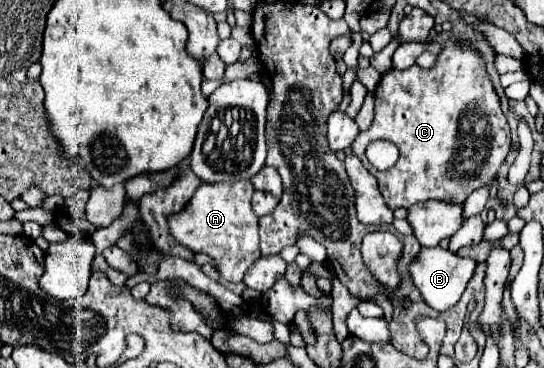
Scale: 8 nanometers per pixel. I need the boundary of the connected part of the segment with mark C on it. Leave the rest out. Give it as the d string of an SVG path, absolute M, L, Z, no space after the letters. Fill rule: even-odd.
M453 39L443 47L437 65L433 69L421 69L417 65L405 71L391 69L381 77L373 97L375 97L375 121L369 127L369 131L357 135L357 139L351 143L351 151L363 161L365 169L377 179L379 191L387 207L393 211L401 207L409 208L413 203L427 199L461 205L475 189L495 179L501 163L509 153L511 147L509 125L501 111L499 97L495 95L495 89L487 79L483 59L477 51L469 49L467 45L459 45ZM375 139L391 141L393 145L399 147L399 159L395 167L387 171L379 171L367 161L365 147Z

